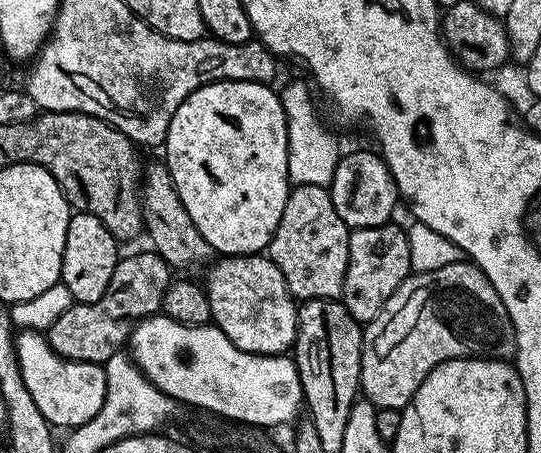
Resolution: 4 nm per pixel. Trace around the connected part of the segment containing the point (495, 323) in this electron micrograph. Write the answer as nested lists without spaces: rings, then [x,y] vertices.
[[[473,262],[440,266],[433,272],[420,272],[406,277],[382,307],[382,313],[365,325],[362,333],[362,379],[360,392],[374,407],[403,409],[428,373],[449,360],[482,358],[509,361],[518,351],[512,318],[500,302],[500,294]]]

